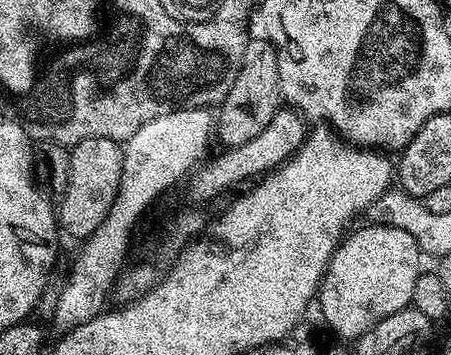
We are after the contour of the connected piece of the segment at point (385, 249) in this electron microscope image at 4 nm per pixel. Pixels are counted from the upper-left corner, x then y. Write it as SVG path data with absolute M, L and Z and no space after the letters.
M369 224L343 236L330 257L330 266L322 276L316 298L317 304L322 304L323 319L340 336L351 339L363 337L376 323L388 319L388 315L407 308L420 272L420 250L408 231L391 225Z

